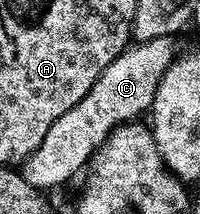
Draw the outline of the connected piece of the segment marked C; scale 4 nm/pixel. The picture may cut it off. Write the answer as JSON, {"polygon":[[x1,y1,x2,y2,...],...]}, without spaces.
{"polygon":[[169,37,134,42,127,46,120,56,116,56,116,60,112,60,112,64,108,64,108,68,100,72,96,84,88,88,84,100,80,100,80,104,72,104,72,108,68,108,68,112,64,112,64,116,60,116,60,120,56,120,56,124,48,128,48,136,44,136,44,144,40,144,40,148,36,148,36,152,32,152,26,157,25,162,21,163,20,173,24,176,24,180,28,180,28,184,43,192,50,192,53,186,64,185,81,166,83,169,89,163,100,148,100,144,113,132,115,126,123,126,125,122,141,119,143,117,141,114,145,110,147,113,153,107,156,88,164,72,168,72,168,68,175,60,174,41,173,37]]}

